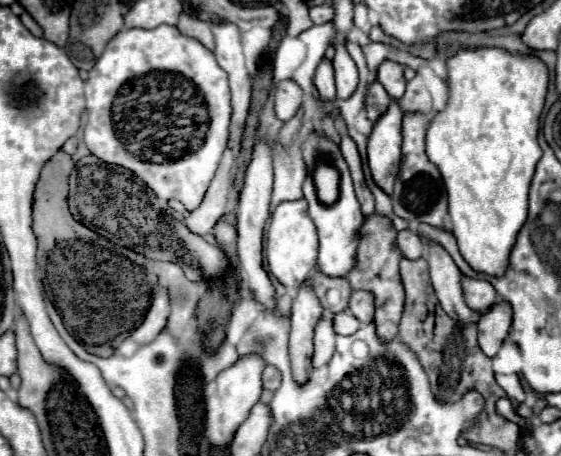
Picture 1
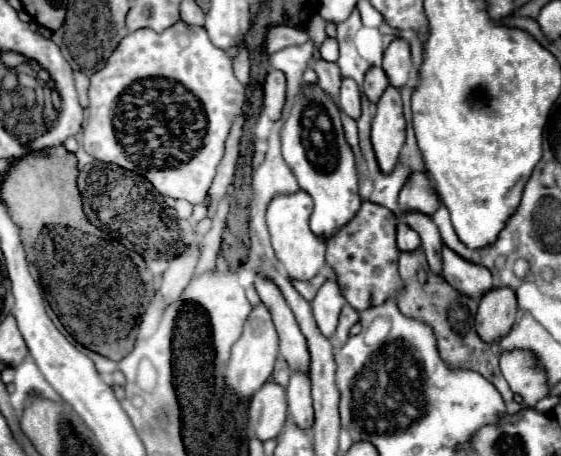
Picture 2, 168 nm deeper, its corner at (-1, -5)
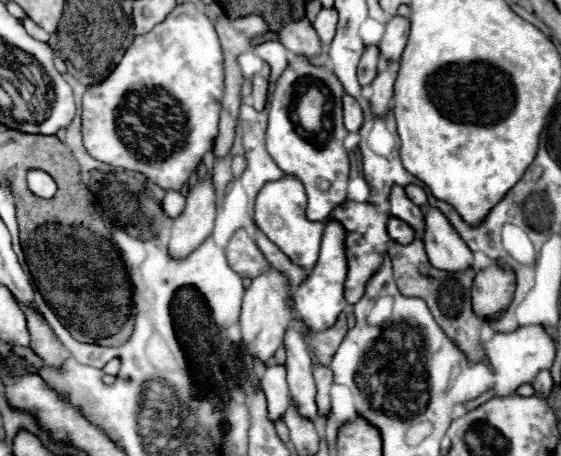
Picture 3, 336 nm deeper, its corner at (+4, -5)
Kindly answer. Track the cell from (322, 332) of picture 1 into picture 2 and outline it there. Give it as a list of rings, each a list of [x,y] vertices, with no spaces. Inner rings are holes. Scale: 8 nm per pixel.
[[[328,278],[310,304],[312,304],[312,312],[314,312],[314,318],[316,318],[320,332],[324,336],[332,336],[336,332],[336,326],[338,326],[340,310],[346,304],[336,280]]]

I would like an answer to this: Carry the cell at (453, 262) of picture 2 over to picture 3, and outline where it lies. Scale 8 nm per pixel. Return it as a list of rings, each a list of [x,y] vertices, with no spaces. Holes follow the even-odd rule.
[[[429,208],[425,222],[427,228],[423,242],[429,262],[435,268],[441,268],[445,272],[465,272],[465,268],[473,266],[473,252],[437,208]]]

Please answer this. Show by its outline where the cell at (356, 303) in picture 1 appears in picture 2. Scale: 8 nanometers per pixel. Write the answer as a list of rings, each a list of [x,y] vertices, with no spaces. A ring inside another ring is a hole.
[[[346,304],[346,306],[342,308],[340,324],[338,324],[338,330],[336,330],[336,340],[338,340],[340,344],[344,344],[344,342],[346,342],[348,332],[350,332],[350,328],[352,328],[356,322],[358,322],[358,312]]]

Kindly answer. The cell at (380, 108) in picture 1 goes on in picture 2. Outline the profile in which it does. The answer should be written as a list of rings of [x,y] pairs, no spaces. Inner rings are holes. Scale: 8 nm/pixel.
[[[372,66],[364,76],[364,94],[368,96],[368,100],[378,102],[378,96],[382,96],[386,86],[388,86],[388,78],[384,70],[378,66]]]

